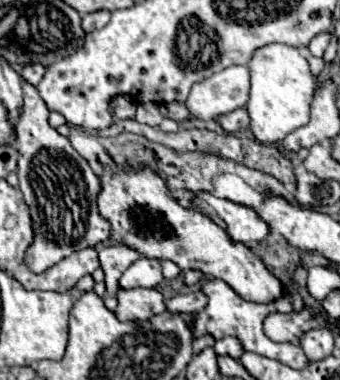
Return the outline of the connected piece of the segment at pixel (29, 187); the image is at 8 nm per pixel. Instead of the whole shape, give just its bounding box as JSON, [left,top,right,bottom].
[18,82,110,274]

